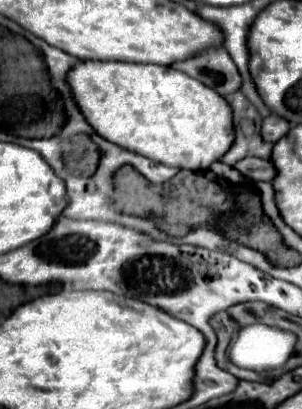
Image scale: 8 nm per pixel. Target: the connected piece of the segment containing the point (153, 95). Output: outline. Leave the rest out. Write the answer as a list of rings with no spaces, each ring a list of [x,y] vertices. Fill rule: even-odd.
[[[82,61],[68,73],[68,83],[96,133],[162,165],[206,171],[232,147],[232,113],[228,113],[228,101],[174,67]]]

